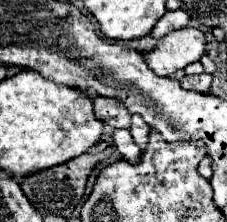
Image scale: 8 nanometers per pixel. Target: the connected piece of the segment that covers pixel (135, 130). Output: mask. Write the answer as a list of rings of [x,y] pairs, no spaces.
[[[133,114],[129,132],[131,132],[131,136],[133,136],[135,144],[137,144],[141,150],[145,150],[145,146],[147,146],[147,134],[149,134],[149,130],[151,130],[151,128],[149,128],[149,124],[145,124],[145,122],[143,122],[143,118],[141,118],[139,114]]]

